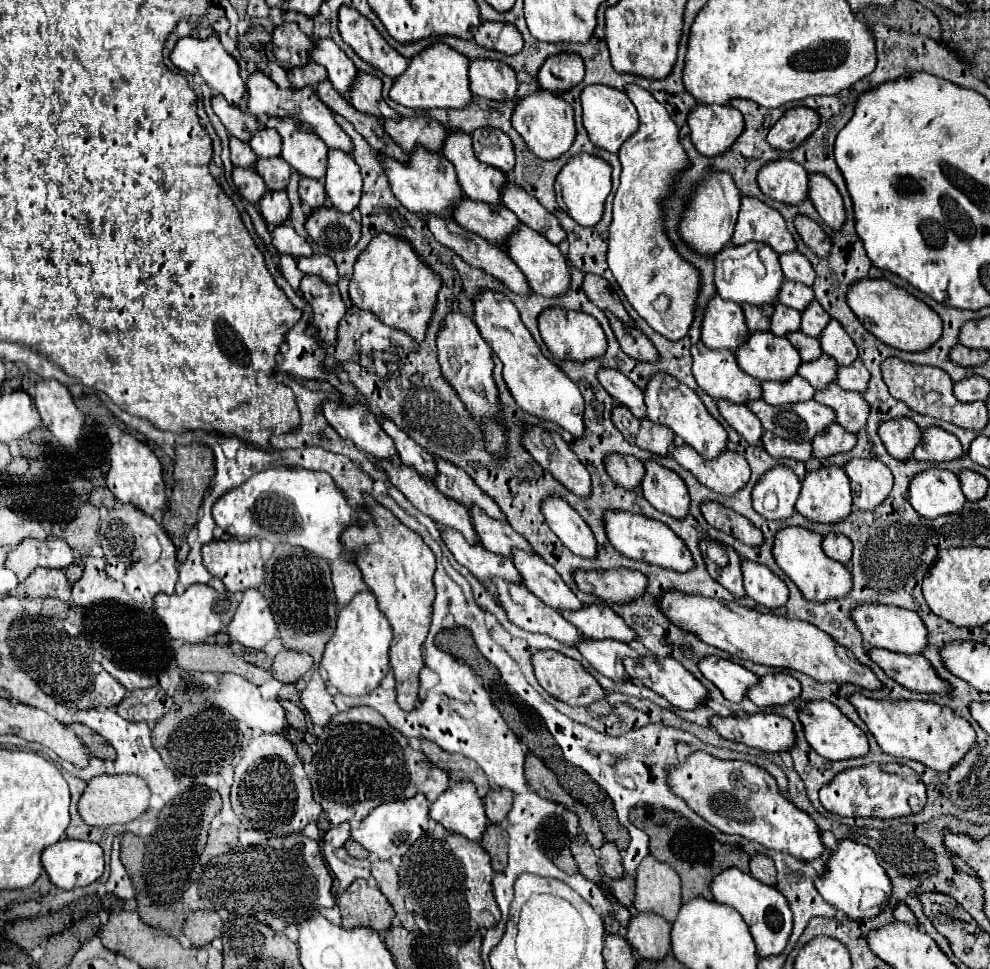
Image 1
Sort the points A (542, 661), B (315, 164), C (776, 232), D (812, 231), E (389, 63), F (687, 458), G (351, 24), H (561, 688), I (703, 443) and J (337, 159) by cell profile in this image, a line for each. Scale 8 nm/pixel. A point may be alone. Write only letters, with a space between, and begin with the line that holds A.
A H
B
C
D
E G
F
I
J

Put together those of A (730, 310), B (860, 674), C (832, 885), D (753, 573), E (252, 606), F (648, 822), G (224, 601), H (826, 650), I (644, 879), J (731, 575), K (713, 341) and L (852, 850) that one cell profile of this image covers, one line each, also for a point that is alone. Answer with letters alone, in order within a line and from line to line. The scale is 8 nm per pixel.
A K
B H
C L
D
E
F
G
I
J

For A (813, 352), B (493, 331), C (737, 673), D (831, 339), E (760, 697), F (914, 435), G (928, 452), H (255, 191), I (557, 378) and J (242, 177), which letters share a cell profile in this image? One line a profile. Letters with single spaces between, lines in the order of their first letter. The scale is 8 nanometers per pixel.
A
B I
C
D
E
F
G
H J

